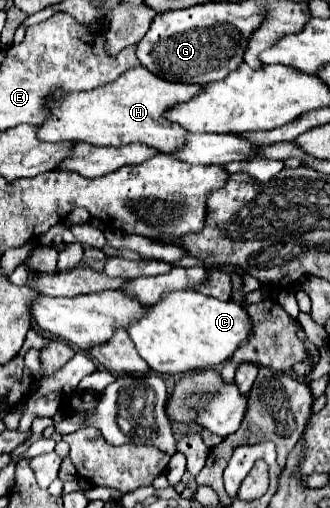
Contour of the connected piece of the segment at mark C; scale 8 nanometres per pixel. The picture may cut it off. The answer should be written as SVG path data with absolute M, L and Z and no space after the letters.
M196 290L172 292L164 296L160 302L148 306L148 314L128 328L128 334L134 340L138 354L150 364L150 368L156 374L186 374L188 370L204 370L208 366L220 366L234 356L234 352L250 338L252 332L254 322L242 304L236 304L234 300L220 302L218 298L198 294Z

